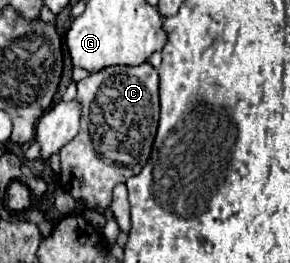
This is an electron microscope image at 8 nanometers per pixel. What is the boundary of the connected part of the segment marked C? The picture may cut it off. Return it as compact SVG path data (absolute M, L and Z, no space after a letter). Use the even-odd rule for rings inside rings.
M148 64L140 66L112 66L100 72L92 72L88 78L78 82L78 96L82 104L82 128L74 140L60 150L60 182L70 184L74 200L84 200L84 206L104 212L112 202L112 190L116 184L124 184L130 176L140 174L150 158L150 150L158 128L158 72Z

